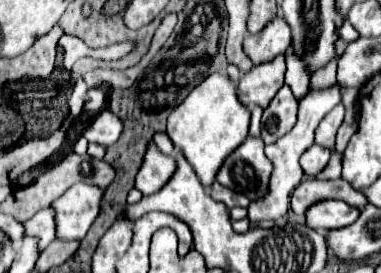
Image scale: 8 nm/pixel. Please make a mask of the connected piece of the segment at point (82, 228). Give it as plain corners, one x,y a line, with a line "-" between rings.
76,183
52,203
56,209
56,237
62,241
82,239
100,213
104,189

